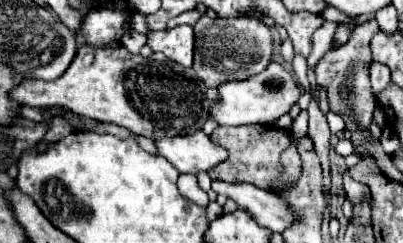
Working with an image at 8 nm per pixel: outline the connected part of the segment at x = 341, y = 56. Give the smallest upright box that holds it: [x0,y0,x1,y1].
[316,20,378,164]

